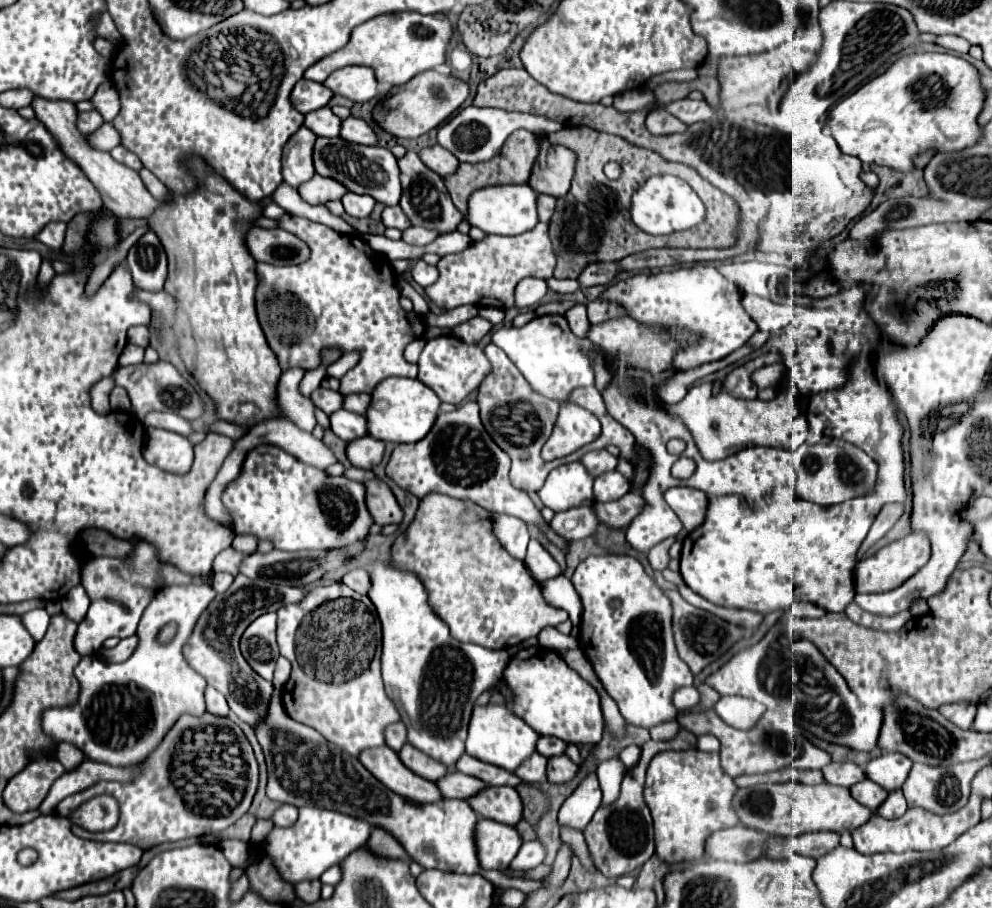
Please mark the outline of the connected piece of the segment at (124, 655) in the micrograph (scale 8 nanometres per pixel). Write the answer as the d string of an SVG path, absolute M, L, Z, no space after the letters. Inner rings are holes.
M132 635L132 637L128 637L128 639L122 639L114 649L102 649L100 651L100 655L106 659L106 661L116 661L116 663L120 663L120 661L126 661L132 653L134 653L134 649L138 647L138 635Z

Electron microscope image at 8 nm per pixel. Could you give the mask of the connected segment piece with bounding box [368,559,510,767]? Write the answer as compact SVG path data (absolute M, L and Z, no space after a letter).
M374 559L370 563L370 583L372 585L368 589L368 597L374 603L382 623L382 677L390 699L396 705L400 705L408 715L402 717L402 721L406 721L408 725L408 743L412 743L428 757L438 759L448 767L454 767L458 757L462 757L464 753L464 739L474 701L480 693L498 683L506 661L510 661L510 653L506 649L486 649L474 643L464 645L456 641L450 635L448 625L430 607L426 589L414 573L402 571L398 567L382 563L380 559Z

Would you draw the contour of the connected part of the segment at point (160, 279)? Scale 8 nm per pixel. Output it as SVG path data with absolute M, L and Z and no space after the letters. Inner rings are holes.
M146 231L138 243L132 245L126 257L134 285L150 291L162 289L166 281L166 253L154 231Z

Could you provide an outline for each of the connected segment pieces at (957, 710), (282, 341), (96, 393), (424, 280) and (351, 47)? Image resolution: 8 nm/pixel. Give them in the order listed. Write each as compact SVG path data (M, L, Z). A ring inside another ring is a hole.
M942 705L938 711L946 719L950 719L954 725L962 729L970 729L974 713L976 713L976 705Z
M284 215L280 219L280 227L296 233L298 237L306 239L312 249L312 255L306 263L294 267L276 267L265 262L258 262L258 293L256 293L256 311L264 335L268 339L270 349L276 353L280 367L286 371L288 367L302 367L302 369L316 369L322 363L322 349L324 347L340 347L342 353L360 351L360 361L340 379L339 392L342 395L352 393L372 393L380 381L386 377L416 377L418 365L408 363L404 359L404 347L422 337L426 323L424 317L416 311L406 313L400 307L400 289L396 285L396 275L386 259L374 253L368 243L354 235L342 235L322 223L312 223L302 217Z
M110 377L106 379L100 379L92 389L90 389L90 399L92 399L92 409L96 413L108 413L110 411L110 405L108 405L108 395L114 387L114 381L110 381Z
M422 259L416 261L416 265L412 267L412 279L420 285L420 287L428 287L432 283L436 283L438 279L438 269L434 265L424 263Z
M414 11L396 13L396 15L390 13L390 15L374 17L362 25L358 25L358 29L354 29L346 49L340 49L338 53L324 57L322 61L308 67L304 77L310 81L324 83L326 77L340 67L370 65L378 73L380 83L404 85L414 75L446 63L446 51L448 51L450 41L452 41L452 23L446 15L420 15Z

